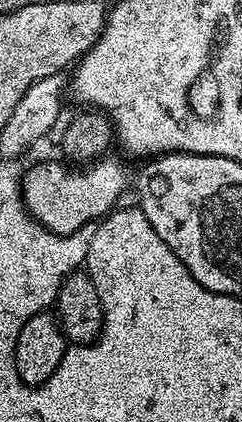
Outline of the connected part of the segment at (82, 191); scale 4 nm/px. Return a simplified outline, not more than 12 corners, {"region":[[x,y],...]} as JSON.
{"region":[[109,157],[29,167],[22,200],[63,235],[110,214],[127,170]]}

